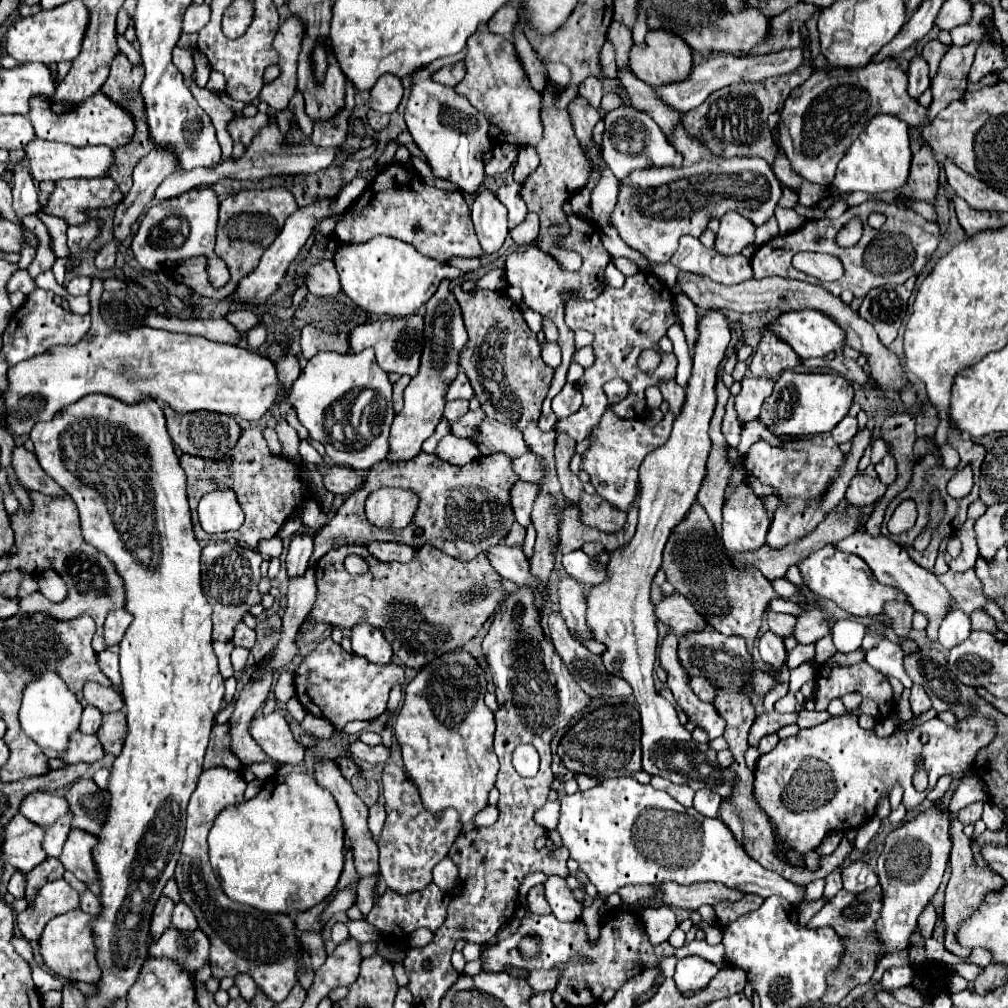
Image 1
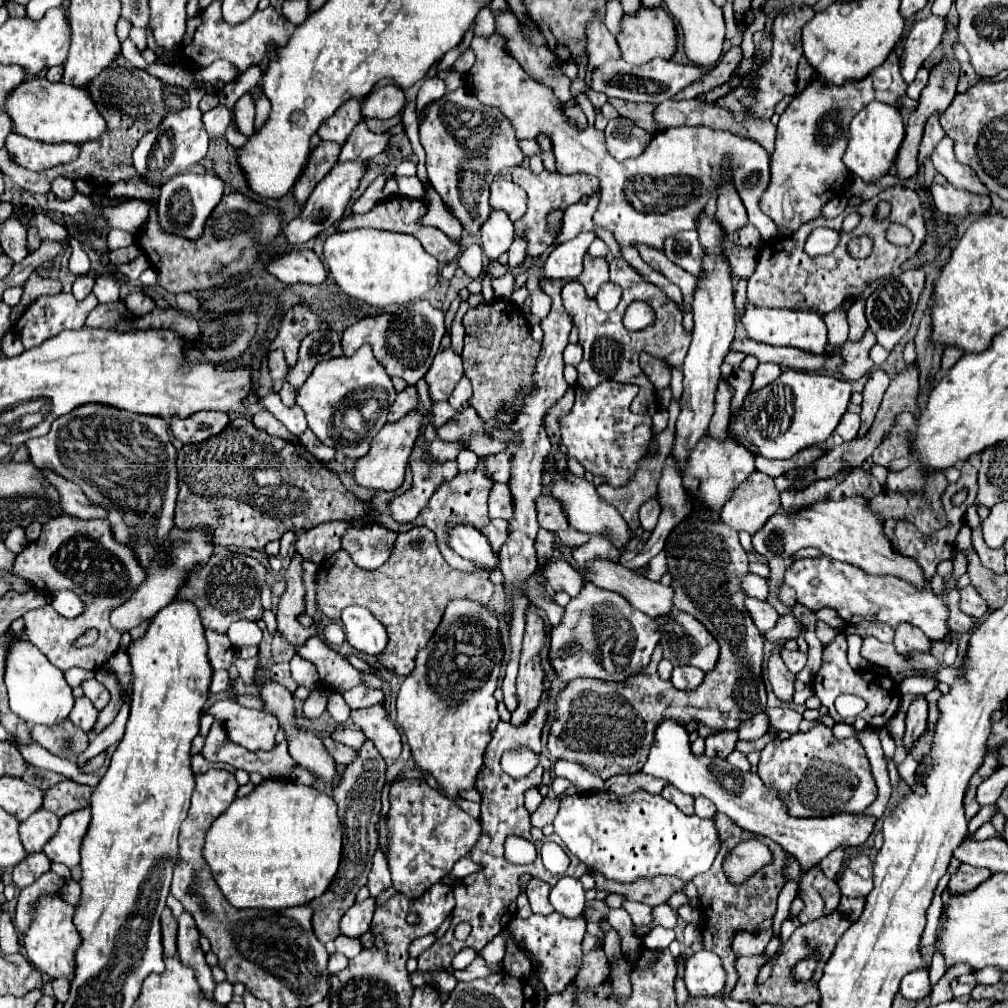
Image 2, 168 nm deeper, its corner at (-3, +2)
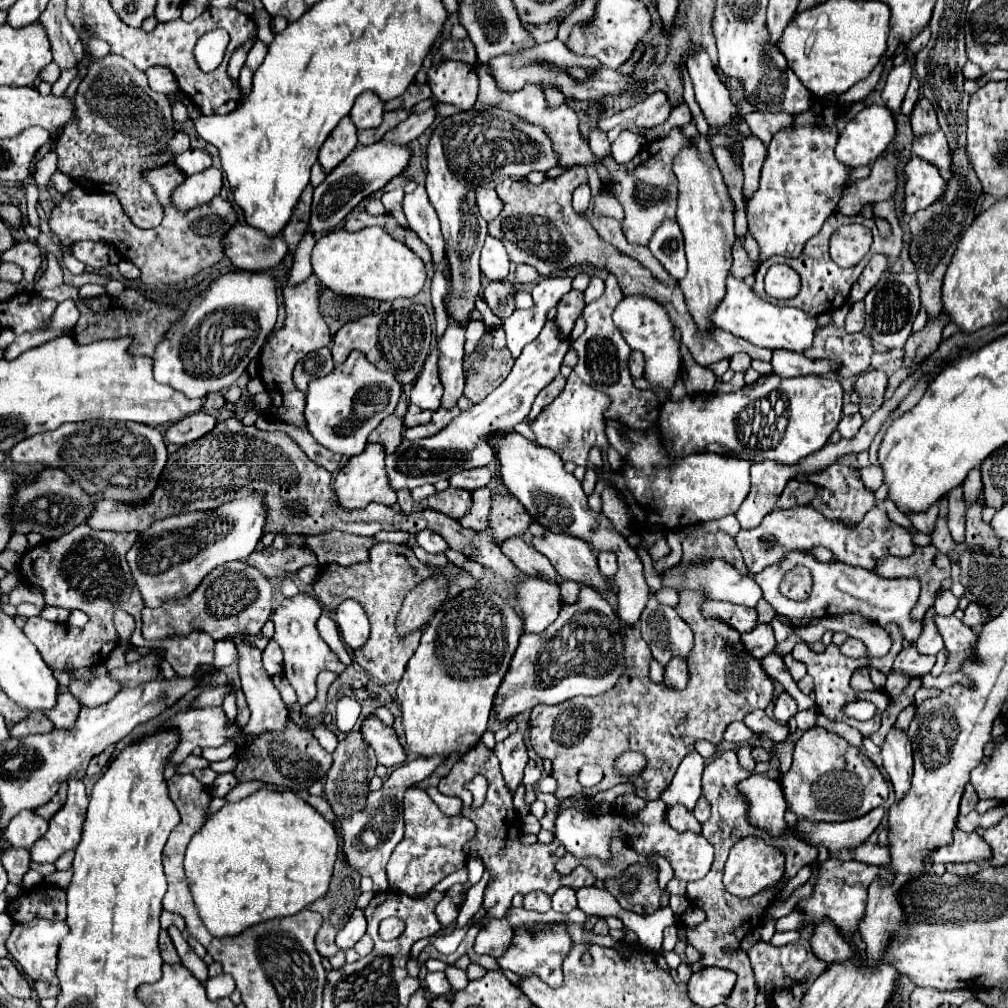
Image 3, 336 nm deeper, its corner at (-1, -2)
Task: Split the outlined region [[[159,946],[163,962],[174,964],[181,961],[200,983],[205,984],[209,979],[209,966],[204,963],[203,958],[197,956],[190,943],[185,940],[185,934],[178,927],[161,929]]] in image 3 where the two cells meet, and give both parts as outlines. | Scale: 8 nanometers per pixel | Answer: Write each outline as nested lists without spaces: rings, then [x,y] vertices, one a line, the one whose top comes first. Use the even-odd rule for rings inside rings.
[[[171,926],[167,928],[167,931],[177,950],[179,961],[181,961],[182,965],[185,966],[187,970],[190,970],[190,972],[194,974],[194,977],[196,977],[200,983],[205,984],[209,979],[209,966],[204,963],[203,958],[197,956],[190,943],[185,940],[185,934],[183,934],[178,927]]]
[[[161,929],[159,934],[159,946],[163,962],[167,964],[179,962],[177,950],[174,943],[172,943],[172,939],[170,939],[170,936],[168,935],[167,929]]]

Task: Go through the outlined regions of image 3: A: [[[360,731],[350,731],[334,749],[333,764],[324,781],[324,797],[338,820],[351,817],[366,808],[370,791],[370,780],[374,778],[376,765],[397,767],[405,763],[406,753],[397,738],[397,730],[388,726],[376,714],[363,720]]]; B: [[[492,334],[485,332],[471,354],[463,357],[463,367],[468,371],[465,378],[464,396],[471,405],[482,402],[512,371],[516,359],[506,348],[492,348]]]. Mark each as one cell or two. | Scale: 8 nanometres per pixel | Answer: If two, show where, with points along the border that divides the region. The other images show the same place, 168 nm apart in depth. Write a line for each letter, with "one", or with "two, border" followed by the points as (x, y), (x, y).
A: two, border (360, 731), (363, 740), (373, 751), (378, 764)
B: one

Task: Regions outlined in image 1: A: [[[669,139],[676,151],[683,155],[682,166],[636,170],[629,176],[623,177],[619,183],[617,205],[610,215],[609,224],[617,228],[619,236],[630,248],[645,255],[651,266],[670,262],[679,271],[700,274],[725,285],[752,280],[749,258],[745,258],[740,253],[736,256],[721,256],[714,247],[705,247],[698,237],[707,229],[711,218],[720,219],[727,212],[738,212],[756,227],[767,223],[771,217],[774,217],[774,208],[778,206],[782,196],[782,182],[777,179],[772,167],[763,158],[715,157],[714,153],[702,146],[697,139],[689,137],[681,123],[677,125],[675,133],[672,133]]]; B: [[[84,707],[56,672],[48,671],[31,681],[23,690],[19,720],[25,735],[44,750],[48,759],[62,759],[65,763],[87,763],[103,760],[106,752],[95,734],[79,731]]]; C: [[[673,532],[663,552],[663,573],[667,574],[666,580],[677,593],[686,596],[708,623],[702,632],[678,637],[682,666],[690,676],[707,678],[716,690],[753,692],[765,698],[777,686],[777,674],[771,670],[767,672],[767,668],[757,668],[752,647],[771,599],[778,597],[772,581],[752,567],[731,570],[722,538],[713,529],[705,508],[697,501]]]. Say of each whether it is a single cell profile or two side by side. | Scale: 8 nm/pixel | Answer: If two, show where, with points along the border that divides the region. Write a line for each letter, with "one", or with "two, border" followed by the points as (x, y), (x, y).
A: two, border (697, 238), (684, 234), (677, 241), (677, 246), (669, 258), (670, 261)
B: two, border (78, 731), (75, 731), (70, 736), (70, 741), (65, 751), (44, 750)
C: two, border (708, 627), (711, 626), (726, 635), (740, 635), (751, 653)

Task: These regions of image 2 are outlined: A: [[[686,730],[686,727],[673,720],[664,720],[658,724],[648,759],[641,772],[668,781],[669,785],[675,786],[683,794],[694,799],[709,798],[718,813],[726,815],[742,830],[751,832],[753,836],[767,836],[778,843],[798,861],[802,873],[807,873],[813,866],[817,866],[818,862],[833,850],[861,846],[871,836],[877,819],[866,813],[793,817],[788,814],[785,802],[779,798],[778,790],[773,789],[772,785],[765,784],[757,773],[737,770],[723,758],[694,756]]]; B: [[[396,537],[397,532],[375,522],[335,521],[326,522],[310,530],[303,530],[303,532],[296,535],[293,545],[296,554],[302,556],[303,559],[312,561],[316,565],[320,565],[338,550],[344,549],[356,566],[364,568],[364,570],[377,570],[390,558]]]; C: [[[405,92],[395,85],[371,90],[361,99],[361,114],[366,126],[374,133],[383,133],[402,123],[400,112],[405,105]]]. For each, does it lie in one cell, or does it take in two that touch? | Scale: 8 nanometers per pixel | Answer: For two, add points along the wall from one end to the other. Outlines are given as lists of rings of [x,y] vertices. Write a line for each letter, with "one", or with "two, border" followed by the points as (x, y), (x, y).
A: one
B: two, border (365, 523), (360, 526), (350, 526), (341, 535), (341, 548)
C: two, border (399, 113), (387, 119), (371, 117), (365, 120)

